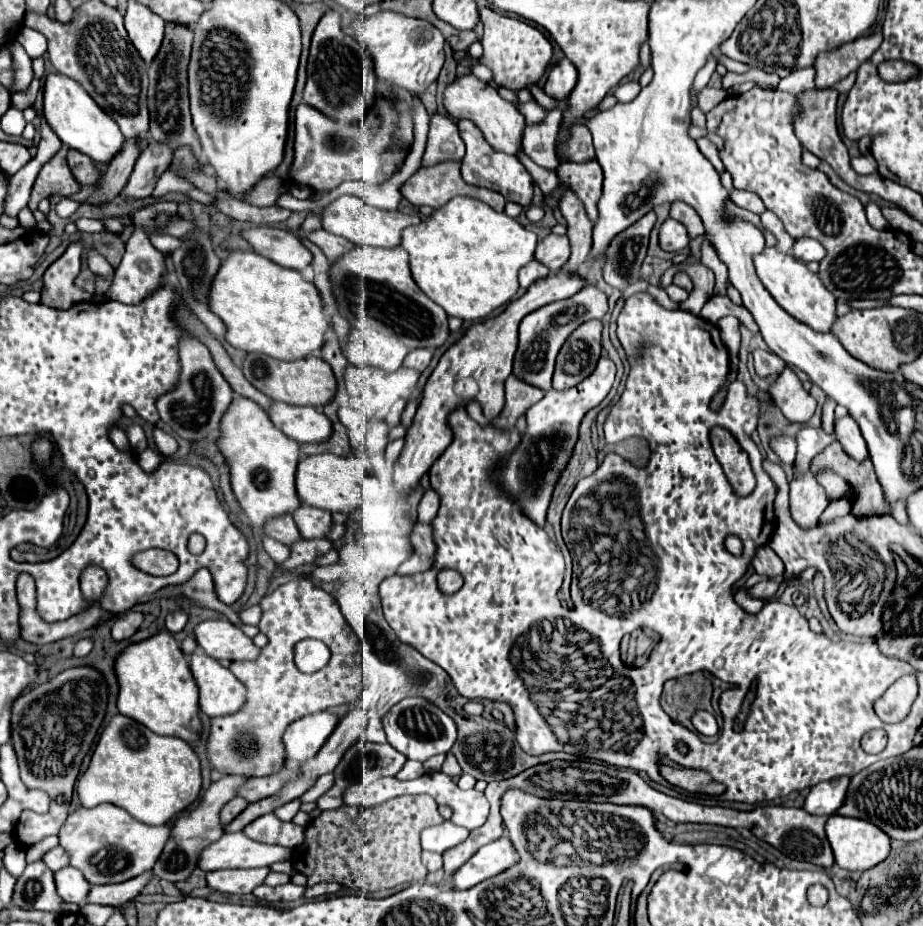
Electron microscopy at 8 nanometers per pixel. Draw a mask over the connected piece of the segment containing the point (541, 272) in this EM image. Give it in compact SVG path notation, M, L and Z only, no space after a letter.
M533 259L525 267L521 267L521 271L519 271L519 285L523 289L527 289L533 281L537 281L539 277L547 277L547 275L549 275L549 269L543 263L539 263L537 259Z

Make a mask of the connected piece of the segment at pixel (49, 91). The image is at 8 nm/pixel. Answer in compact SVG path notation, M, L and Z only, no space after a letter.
M59 73L47 77L43 113L51 129L65 145L83 155L89 155L95 163L109 165L109 161L113 161L113 157L125 145L125 137L119 125L89 97L89 93L83 87L75 85L75 81L71 81L69 77L61 77Z

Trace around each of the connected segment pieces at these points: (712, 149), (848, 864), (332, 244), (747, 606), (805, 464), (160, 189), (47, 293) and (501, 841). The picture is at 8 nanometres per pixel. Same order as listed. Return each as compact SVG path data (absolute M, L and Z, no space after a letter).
M701 137L697 139L697 145L699 145L699 151L713 163L713 167L719 171L719 169L725 169L721 159L719 159L719 149L715 143L711 143L707 137Z
M831 815L825 823L825 833L827 839L833 847L835 853L835 863L843 869L851 871L861 871L861 869L871 869L871 865L877 865L883 861L891 849L889 837L875 827L873 823L867 823L863 819L853 819L853 817L843 817L843 815Z
M325 229L311 231L307 237L309 237L311 243L315 243L325 253L325 257L331 263L337 261L339 257L343 257L343 253L347 253L347 251L351 251L355 247L355 245L351 245L351 241L347 241L347 239L339 237L339 235L333 235L333 233L325 231Z
M737 591L735 593L735 601L747 611L747 613L751 613L751 615L755 615L755 613L759 613L761 609L763 609L763 601L761 599L753 599L749 593L745 593L745 591Z
M803 427L797 433L797 459L795 459L795 469L799 469L799 473L809 471L809 463L811 459L821 453L829 443L833 443L835 439L831 435L827 435L823 429L813 429L813 427Z
M163 173L161 179L157 181L157 189L153 191L153 197L165 197L167 193L179 193L179 191L189 191L191 185L185 183L181 177L177 177L175 173Z
M71 243L69 249L43 275L45 287L41 291L41 305L67 310L79 302L93 301L93 294L73 290L73 281L79 273L81 243Z
M503 835L497 841L483 845L471 857L471 861L461 865L449 877L449 883L451 883L453 889L469 889L469 887L505 871L507 867L515 865L517 861L519 861L519 855L515 853L509 837Z

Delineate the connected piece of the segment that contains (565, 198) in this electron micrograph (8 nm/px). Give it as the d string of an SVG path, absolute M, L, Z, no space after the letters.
M563 191L561 201L559 201L559 211L567 221L567 237L571 241L571 259L567 261L565 271L577 273L577 267L587 259L591 251L591 231L593 223L589 221L583 203L573 191Z

